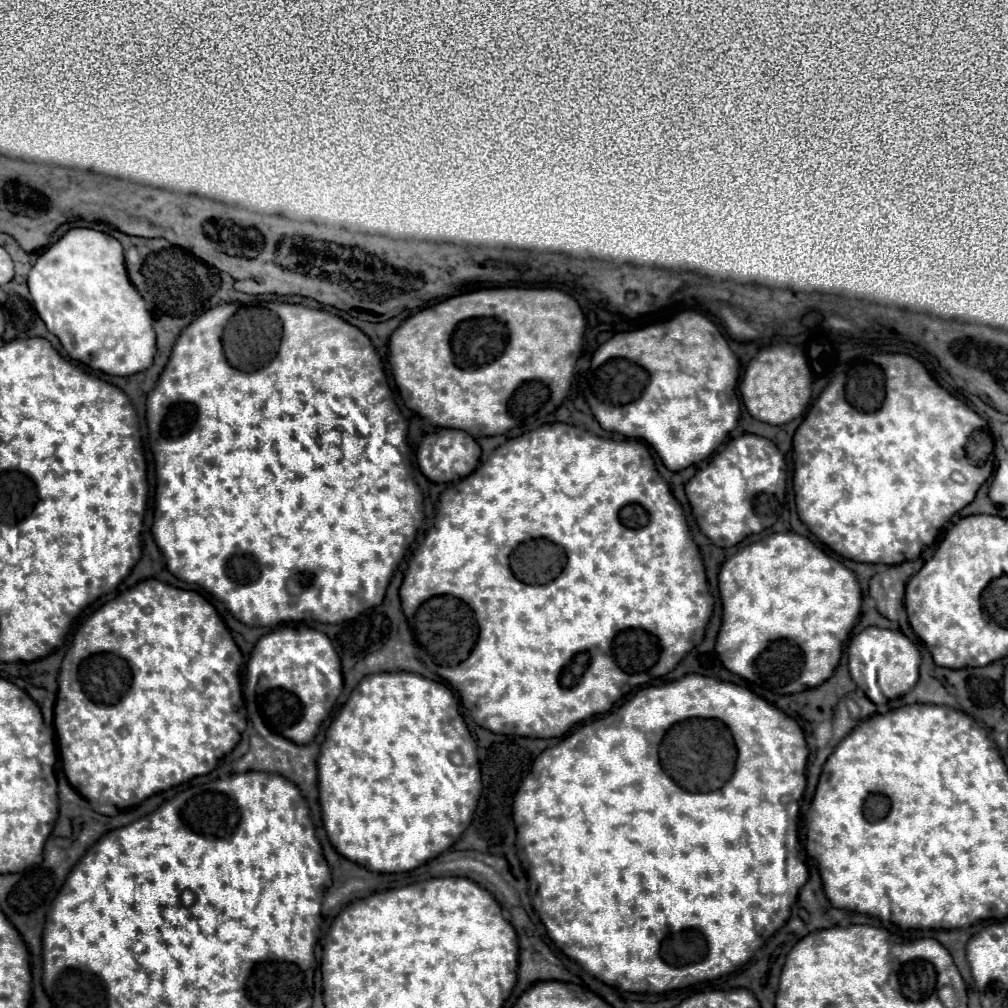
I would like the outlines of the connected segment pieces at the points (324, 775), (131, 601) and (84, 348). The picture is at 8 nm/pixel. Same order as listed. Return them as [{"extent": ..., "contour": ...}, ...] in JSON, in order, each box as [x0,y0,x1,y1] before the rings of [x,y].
[{"extent":[318,672,482,874],"contour":[[[380,672],[366,676],[350,694],[348,702],[340,710],[338,718],[330,724],[326,730],[326,740],[320,750],[318,758],[318,788],[320,788],[320,808],[322,808],[322,820],[326,834],[332,842],[332,846],[346,856],[348,860],[382,874],[398,874],[414,870],[428,860],[440,856],[444,850],[448,850],[456,842],[462,833],[468,828],[482,791],[480,764],[477,758],[477,744],[470,736],[454,694],[440,682],[428,680],[418,674],[410,672]]]},{"extent":[54,580,246,816],"contour":[[[142,580],[136,586],[122,592],[104,604],[96,614],[92,614],[76,632],[72,648],[68,650],[58,675],[58,692],[56,710],[54,710],[54,726],[58,734],[60,756],[64,764],[64,772],[68,772],[68,782],[96,808],[96,812],[112,816],[118,810],[138,806],[152,794],[174,788],[182,782],[188,782],[196,776],[208,774],[216,768],[218,760],[228,754],[241,738],[246,729],[246,708],[242,697],[240,667],[242,654],[230,636],[230,629],[218,614],[216,608],[204,600],[198,592],[180,590],[160,580]]]},{"extent":[28,228,156,376],"contour":[[[90,228],[68,230],[56,244],[38,256],[28,274],[28,288],[36,312],[44,320],[46,328],[58,336],[70,358],[110,376],[132,376],[152,366],[156,354],[154,320],[144,298],[128,280],[122,246],[116,238]]]}]

